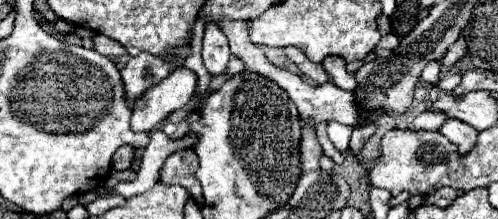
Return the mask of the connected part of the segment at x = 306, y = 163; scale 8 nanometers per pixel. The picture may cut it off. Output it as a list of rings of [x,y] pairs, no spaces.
[[[302,124],[302,138],[300,138],[300,170],[302,170],[302,174],[320,170],[320,156],[322,156],[322,146],[318,144],[316,130],[310,124]]]

